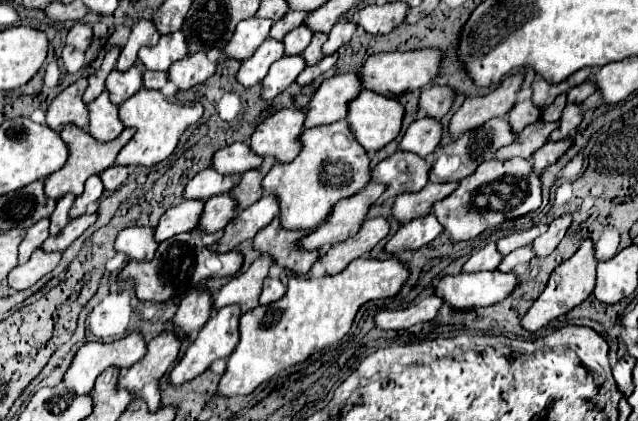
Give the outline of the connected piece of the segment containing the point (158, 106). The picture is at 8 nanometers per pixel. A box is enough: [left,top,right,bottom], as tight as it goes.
[117,88,203,166]

